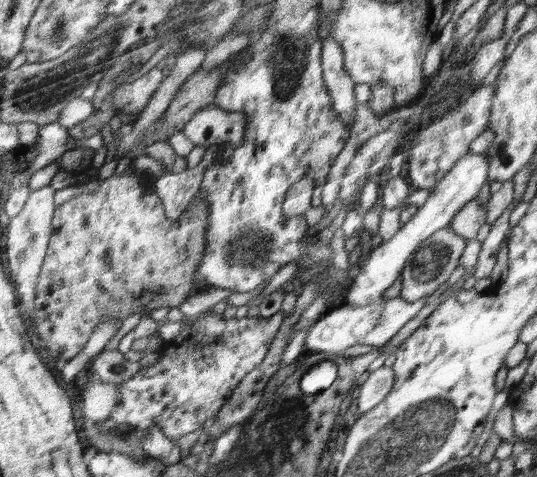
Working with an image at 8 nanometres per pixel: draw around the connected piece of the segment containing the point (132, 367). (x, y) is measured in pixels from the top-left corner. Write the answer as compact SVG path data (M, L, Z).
M118 348L102 350L90 362L89 368L99 375L104 383L120 384L134 377L143 366L140 362L131 362Z

